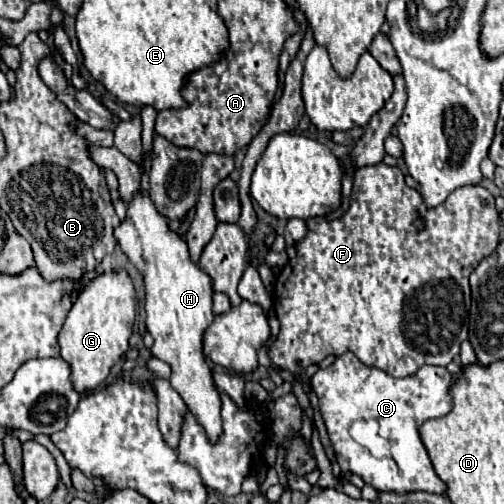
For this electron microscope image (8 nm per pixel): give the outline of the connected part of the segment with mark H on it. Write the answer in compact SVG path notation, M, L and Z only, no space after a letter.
M138 189L126 203L126 219L116 227L114 237L124 255L142 273L146 289L146 327L154 337L154 357L166 361L172 367L172 387L180 393L188 409L198 417L198 423L206 429L210 441L216 441L222 433L222 403L212 381L212 371L206 365L202 353L202 335L214 319L212 279L206 271L200 269L198 263L190 259L186 239L170 229L168 217L158 213L148 191L142 193L142 189Z

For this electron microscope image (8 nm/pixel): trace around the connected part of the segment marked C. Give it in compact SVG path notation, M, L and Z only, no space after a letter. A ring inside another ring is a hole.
M344 353L330 367L318 369L318 373L312 377L312 387L316 391L320 413L326 423L326 431L332 441L336 461L342 473L354 473L374 489L388 493L414 493L414 491L426 491L438 495L444 493L446 485L440 481L428 459L428 453L418 435L418 427L428 419L436 419L450 413L452 409L450 385L452 385L452 375L448 373L446 367L424 365L414 375L396 379L380 369L364 367L352 353Z

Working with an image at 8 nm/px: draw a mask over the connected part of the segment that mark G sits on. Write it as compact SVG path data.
M112 269L94 275L78 293L64 327L58 335L60 357L72 367L74 389L80 393L98 387L128 349L136 321L136 291L126 269Z

